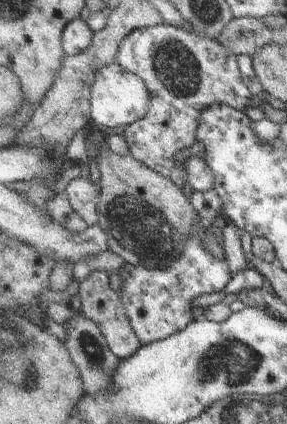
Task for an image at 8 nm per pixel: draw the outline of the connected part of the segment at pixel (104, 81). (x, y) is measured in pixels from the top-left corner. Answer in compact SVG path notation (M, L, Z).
M115 62L99 69L95 83L91 85L91 120L97 127L111 127L114 130L120 126L125 129L147 117L152 100L145 81Z

